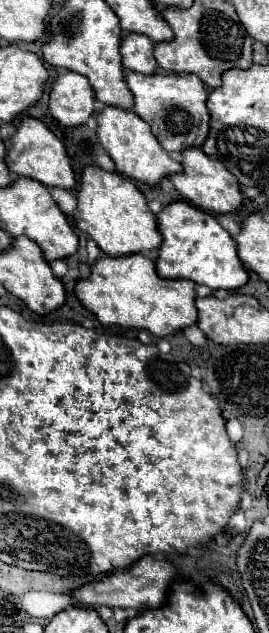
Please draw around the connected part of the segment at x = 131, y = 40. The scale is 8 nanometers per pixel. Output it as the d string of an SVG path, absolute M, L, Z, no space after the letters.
M129 33L121 41L121 57L123 57L123 67L137 71L137 73L153 73L157 71L157 63L153 57L153 45L151 39L139 33Z

